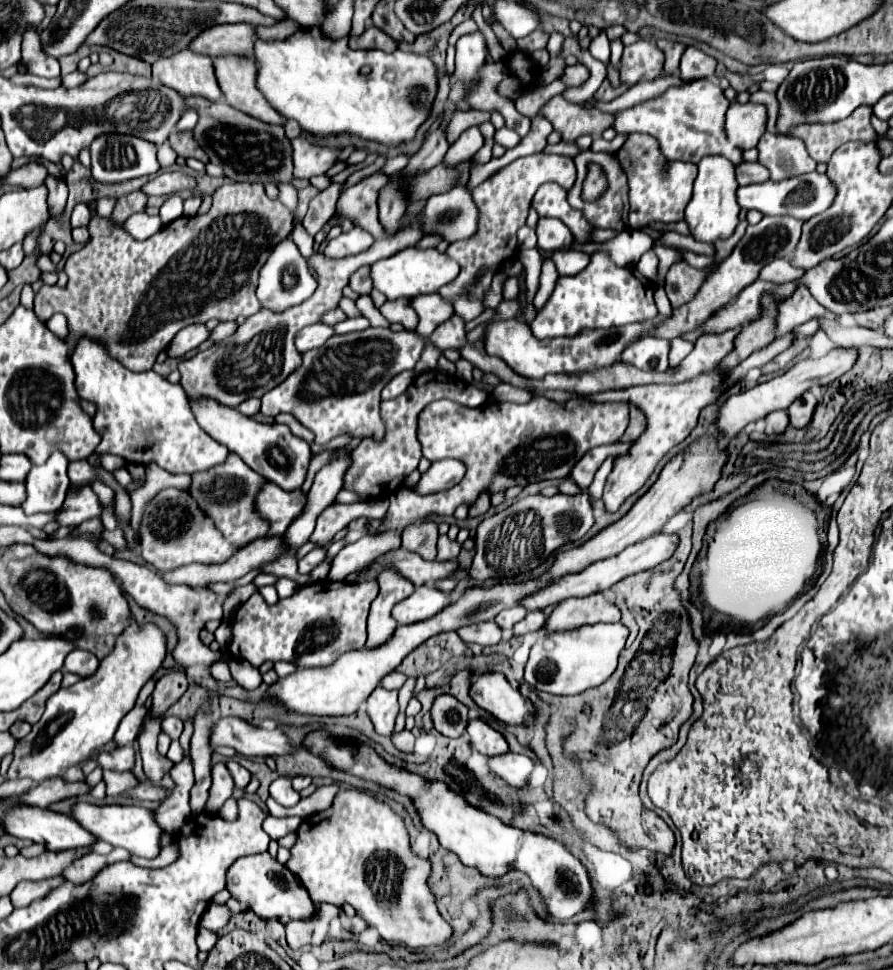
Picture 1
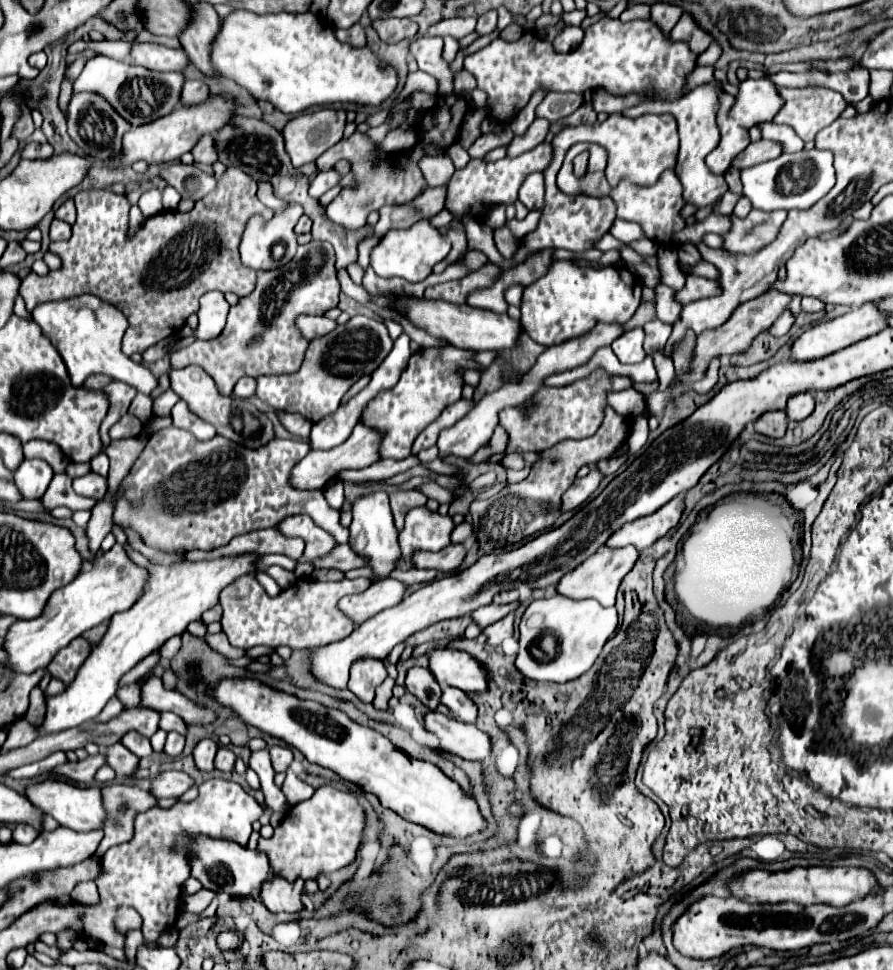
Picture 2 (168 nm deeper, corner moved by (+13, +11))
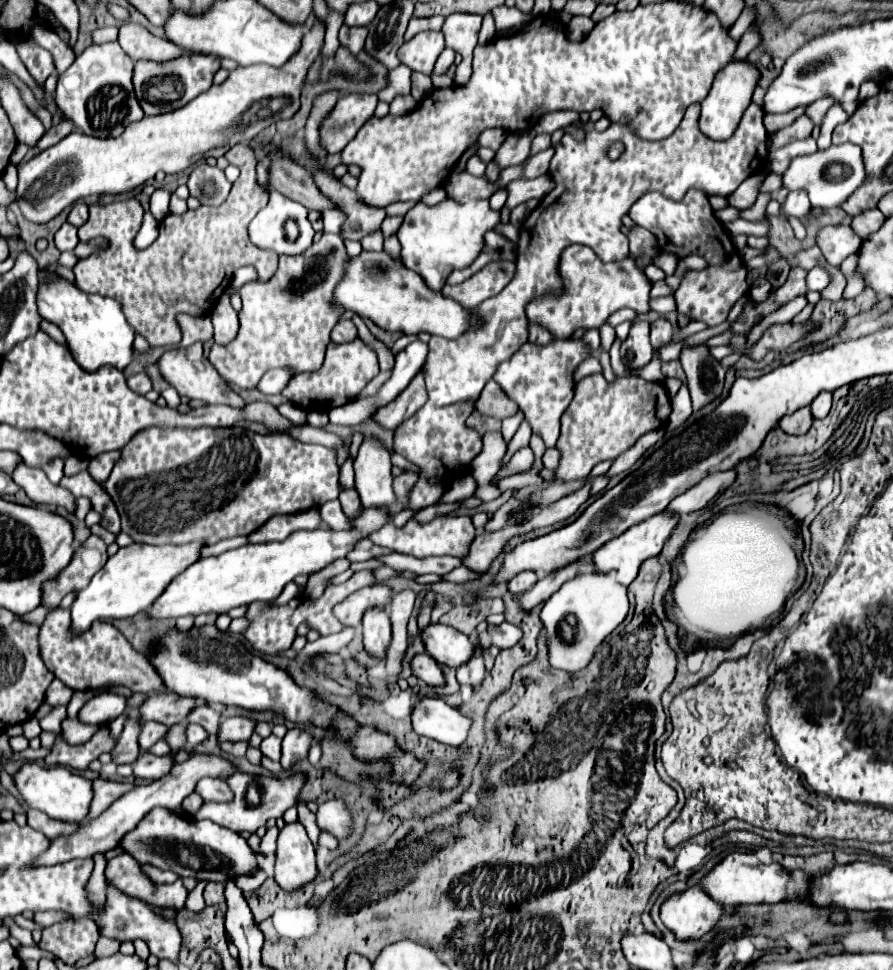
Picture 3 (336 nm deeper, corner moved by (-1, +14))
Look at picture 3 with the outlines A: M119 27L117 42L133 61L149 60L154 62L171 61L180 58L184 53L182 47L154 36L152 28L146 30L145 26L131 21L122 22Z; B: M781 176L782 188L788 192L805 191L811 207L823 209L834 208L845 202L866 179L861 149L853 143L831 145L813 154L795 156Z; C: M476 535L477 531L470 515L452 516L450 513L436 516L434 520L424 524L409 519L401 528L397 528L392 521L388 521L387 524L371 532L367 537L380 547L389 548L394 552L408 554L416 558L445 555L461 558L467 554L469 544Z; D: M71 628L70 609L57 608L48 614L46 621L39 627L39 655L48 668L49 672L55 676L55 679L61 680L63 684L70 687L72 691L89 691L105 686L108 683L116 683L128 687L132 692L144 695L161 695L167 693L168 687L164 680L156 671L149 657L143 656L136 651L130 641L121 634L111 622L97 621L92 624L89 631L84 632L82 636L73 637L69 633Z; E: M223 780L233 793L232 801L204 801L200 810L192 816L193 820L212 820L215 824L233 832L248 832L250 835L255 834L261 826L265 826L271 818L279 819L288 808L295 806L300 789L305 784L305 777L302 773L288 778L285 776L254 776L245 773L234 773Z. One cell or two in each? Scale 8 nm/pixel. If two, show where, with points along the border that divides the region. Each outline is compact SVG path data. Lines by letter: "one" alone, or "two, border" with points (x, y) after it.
A: one
B: one
C: one
D: one
E: one

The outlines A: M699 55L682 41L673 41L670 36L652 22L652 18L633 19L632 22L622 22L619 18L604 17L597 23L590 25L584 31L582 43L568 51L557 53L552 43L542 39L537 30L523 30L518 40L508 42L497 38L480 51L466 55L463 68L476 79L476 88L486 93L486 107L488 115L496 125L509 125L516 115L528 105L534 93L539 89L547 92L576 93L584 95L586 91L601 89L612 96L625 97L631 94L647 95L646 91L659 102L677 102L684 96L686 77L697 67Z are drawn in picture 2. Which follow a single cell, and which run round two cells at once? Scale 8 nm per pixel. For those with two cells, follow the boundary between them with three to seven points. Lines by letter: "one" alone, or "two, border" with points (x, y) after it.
A: one

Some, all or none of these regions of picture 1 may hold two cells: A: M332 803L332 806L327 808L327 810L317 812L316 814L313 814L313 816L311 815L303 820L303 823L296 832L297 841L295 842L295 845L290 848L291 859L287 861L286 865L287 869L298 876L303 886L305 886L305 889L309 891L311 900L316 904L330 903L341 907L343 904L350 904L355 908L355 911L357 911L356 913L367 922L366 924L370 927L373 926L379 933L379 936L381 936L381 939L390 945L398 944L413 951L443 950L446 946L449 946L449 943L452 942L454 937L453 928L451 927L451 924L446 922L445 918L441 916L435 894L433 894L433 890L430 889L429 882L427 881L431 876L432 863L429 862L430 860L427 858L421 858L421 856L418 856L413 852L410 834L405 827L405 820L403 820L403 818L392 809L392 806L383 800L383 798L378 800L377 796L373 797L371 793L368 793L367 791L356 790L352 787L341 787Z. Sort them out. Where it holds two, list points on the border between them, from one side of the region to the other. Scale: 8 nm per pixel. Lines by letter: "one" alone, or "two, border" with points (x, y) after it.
A: one

